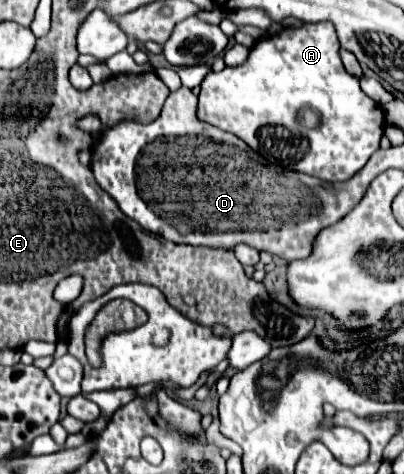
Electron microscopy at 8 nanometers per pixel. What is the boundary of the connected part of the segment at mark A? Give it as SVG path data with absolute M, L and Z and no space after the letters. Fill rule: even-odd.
M316 22L316 24L302 24L300 28L284 28L282 32L274 34L274 36L268 36L268 38L262 38L254 44L252 52L250 52L250 58L240 64L240 66L234 66L234 68L224 68L222 72L210 72L204 82L202 82L202 90L200 90L200 102L198 102L198 116L204 120L204 122L210 122L212 126L218 126L226 132L232 132L236 134L238 138L242 138L246 144L252 146L252 150L258 150L258 154L262 154L268 162L274 162L276 166L286 166L290 170L298 170L298 172L304 172L304 174L310 174L310 176L316 176L324 182L342 182L342 180L348 180L352 178L360 168L364 168L364 164L368 162L368 158L380 148L380 138L384 134L384 112L378 104L378 120L376 120L376 102L372 98L368 98L362 90L360 90L360 82L356 76L348 74L340 62L340 56L338 56L338 50L340 50L340 42L338 42L338 36L334 32L334 24L332 22ZM302 108L312 108L314 112L320 114L320 124L316 128L306 128L306 126L300 126L298 124L298 112Z

